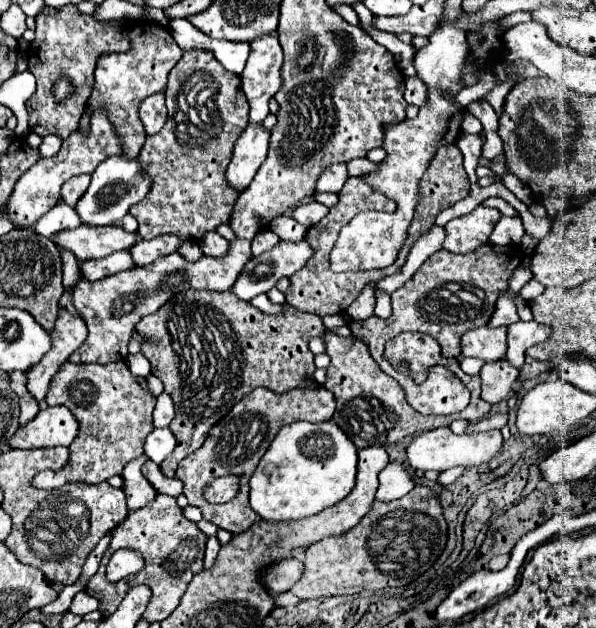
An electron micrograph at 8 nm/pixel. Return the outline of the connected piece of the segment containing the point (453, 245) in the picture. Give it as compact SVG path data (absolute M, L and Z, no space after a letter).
M484 206L474 208L466 216L450 220L444 226L446 238L442 248L452 254L476 252L480 246L488 244L488 236L492 234L498 220L500 220L500 212Z

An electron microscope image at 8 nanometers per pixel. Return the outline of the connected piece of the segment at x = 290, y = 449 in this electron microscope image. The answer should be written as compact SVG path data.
M294 422L282 428L250 478L250 506L264 520L300 520L344 500L354 488L358 448L332 422Z

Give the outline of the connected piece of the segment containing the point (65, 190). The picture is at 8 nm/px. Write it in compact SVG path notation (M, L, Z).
M80 174L67 180L61 188L63 201L74 208L80 199L80 194L86 192L88 184L90 184L90 174Z

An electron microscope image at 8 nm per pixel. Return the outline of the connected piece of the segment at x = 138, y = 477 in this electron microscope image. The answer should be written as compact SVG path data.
M140 456L132 462L128 462L124 472L122 472L122 478L126 480L124 492L126 492L126 498L128 498L128 510L130 512L144 508L156 496L156 490L152 488L152 484L148 484L144 474L140 472L140 466L144 464L144 460L148 460L148 458Z

